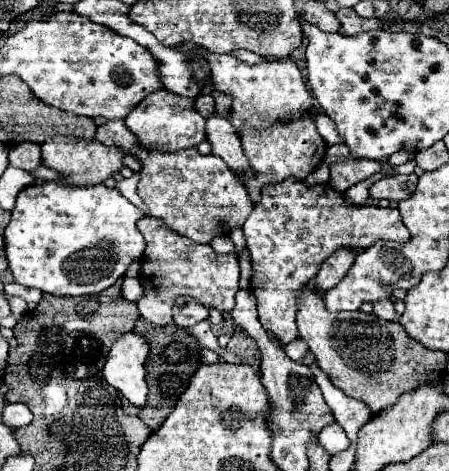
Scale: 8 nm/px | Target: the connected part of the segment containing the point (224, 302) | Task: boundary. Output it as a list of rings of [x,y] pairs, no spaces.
[[[146,216],[146,218],[138,220],[138,230],[146,238],[146,250],[144,250],[144,256],[142,256],[142,266],[140,266],[140,276],[138,276],[142,286],[144,286],[144,294],[136,302],[136,306],[138,306],[140,316],[146,322],[152,322],[156,326],[166,326],[172,318],[172,306],[174,306],[176,298],[180,298],[180,296],[192,296],[202,306],[216,308],[222,314],[226,314],[234,308],[234,296],[238,292],[238,276],[240,276],[238,258],[236,258],[234,252],[232,254],[216,254],[212,250],[212,246],[196,244],[186,236],[178,236],[164,222],[160,222],[158,218],[152,218],[152,216]]]

